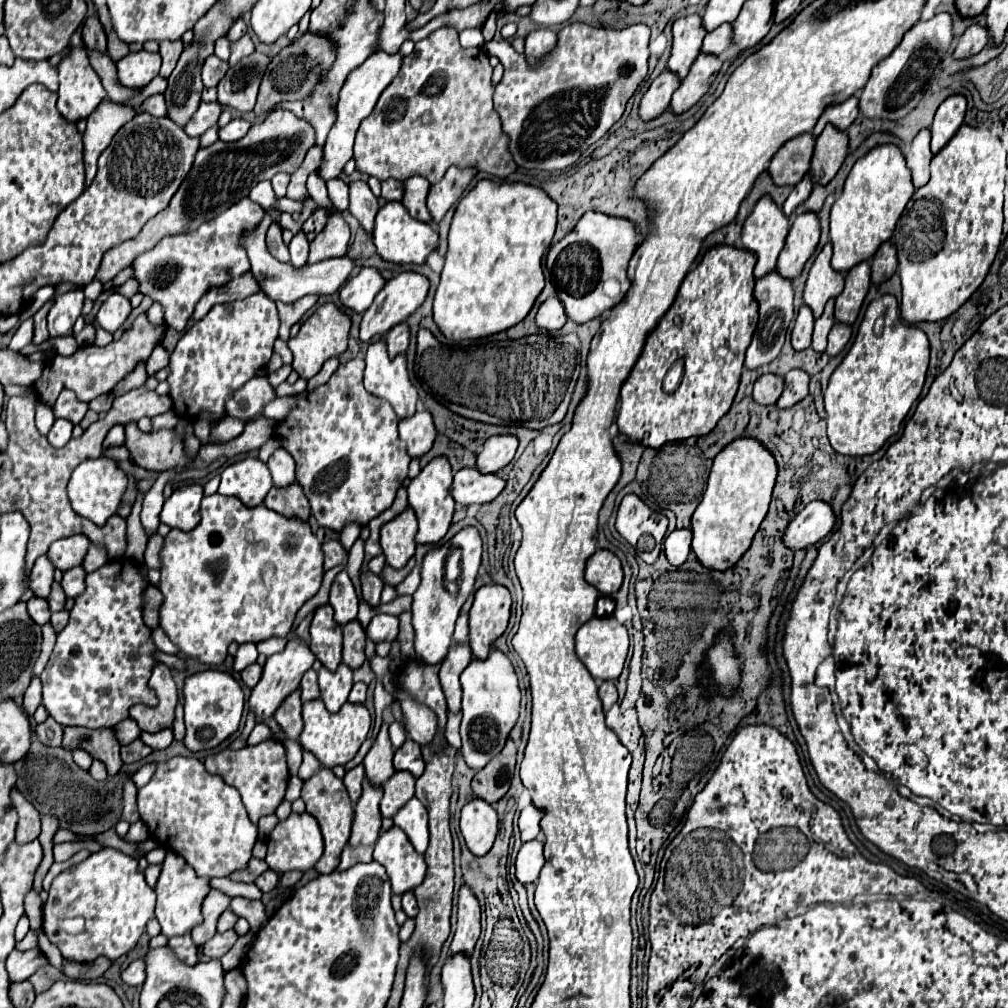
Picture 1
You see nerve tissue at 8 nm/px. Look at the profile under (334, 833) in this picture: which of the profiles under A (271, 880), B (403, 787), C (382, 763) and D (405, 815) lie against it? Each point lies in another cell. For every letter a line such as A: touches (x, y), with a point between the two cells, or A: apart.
A: apart
B: apart
C: apart
D: apart

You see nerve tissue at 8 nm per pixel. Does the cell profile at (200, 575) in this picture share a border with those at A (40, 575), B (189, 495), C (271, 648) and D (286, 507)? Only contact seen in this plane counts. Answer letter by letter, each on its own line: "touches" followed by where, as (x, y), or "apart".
A: apart
B: touches (197, 524)
C: touches (271, 638)
D: touches (281, 514)

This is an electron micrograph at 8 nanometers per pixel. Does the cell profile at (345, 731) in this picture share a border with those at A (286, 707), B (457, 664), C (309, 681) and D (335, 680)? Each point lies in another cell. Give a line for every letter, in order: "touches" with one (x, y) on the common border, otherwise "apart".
A: touches (302, 721)
B: apart
C: touches (310, 700)
D: touches (327, 710)

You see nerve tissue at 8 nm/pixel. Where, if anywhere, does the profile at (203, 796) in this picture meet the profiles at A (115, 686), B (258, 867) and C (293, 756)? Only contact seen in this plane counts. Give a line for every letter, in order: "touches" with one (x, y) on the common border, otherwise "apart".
A: apart
B: touches (242, 869)
C: apart

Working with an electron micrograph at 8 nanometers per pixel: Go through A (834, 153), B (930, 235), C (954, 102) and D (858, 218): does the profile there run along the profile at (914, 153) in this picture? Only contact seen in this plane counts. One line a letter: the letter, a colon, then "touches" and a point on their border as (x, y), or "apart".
A: apart
B: touches (929, 174)
C: touches (929, 143)
D: touches (909, 173)

